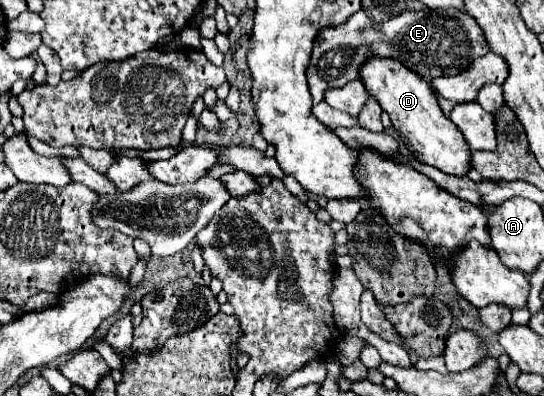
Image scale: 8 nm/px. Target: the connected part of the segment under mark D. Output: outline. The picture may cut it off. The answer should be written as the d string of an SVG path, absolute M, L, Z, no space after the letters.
M369 59L369 63L361 67L361 79L369 95L373 95L381 109L389 113L395 131L415 159L451 175L465 175L471 169L469 147L465 147L465 139L461 139L453 121L443 115L429 81L395 59Z

